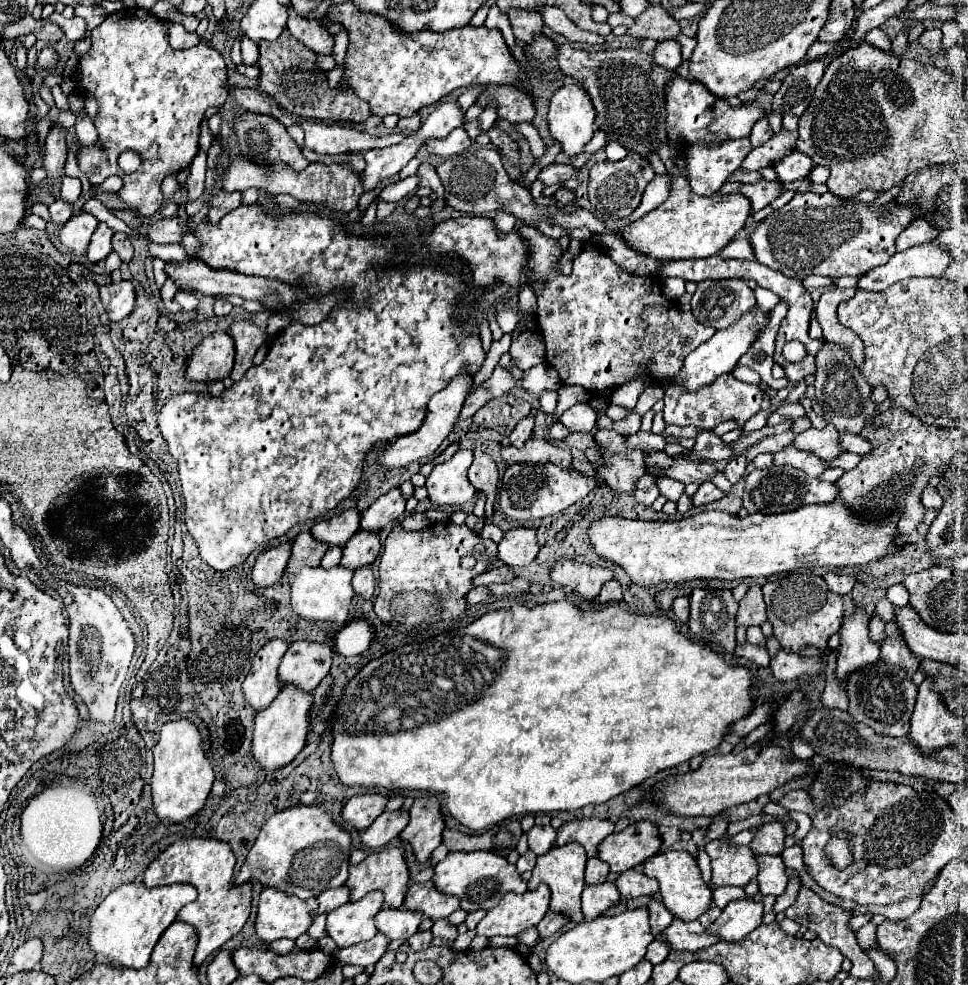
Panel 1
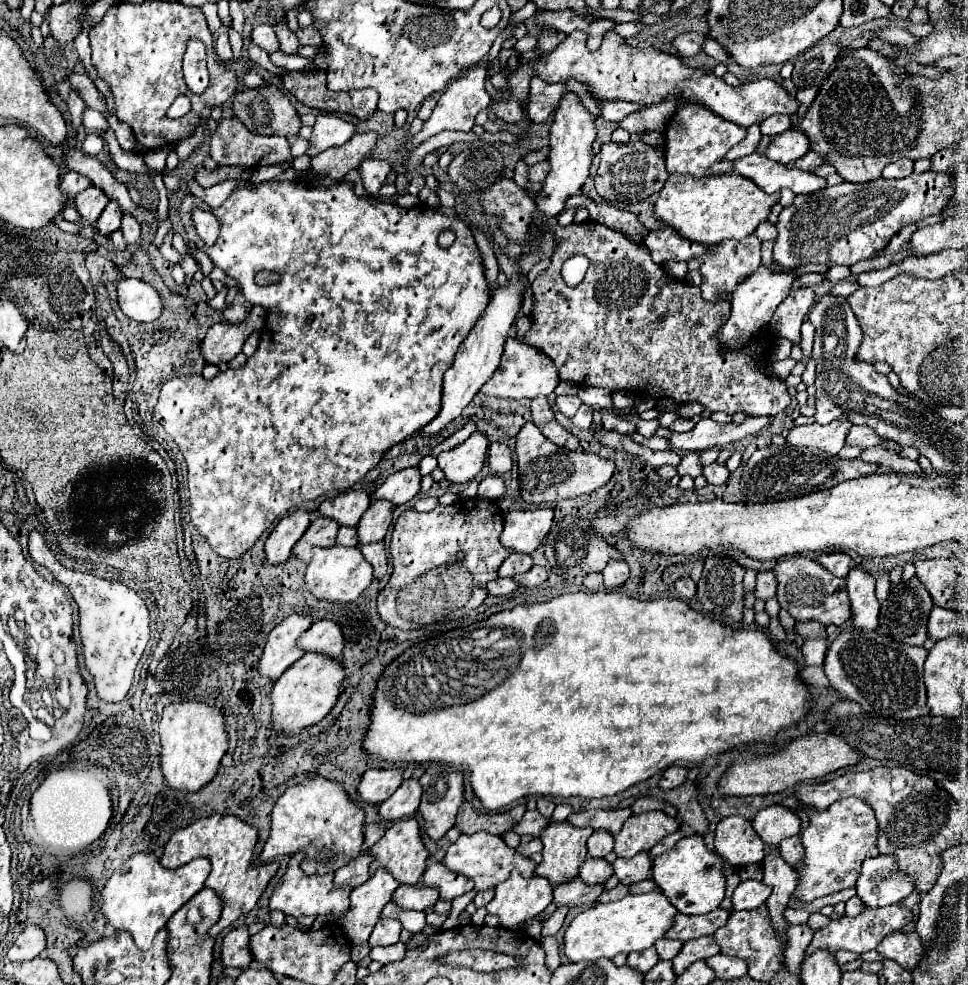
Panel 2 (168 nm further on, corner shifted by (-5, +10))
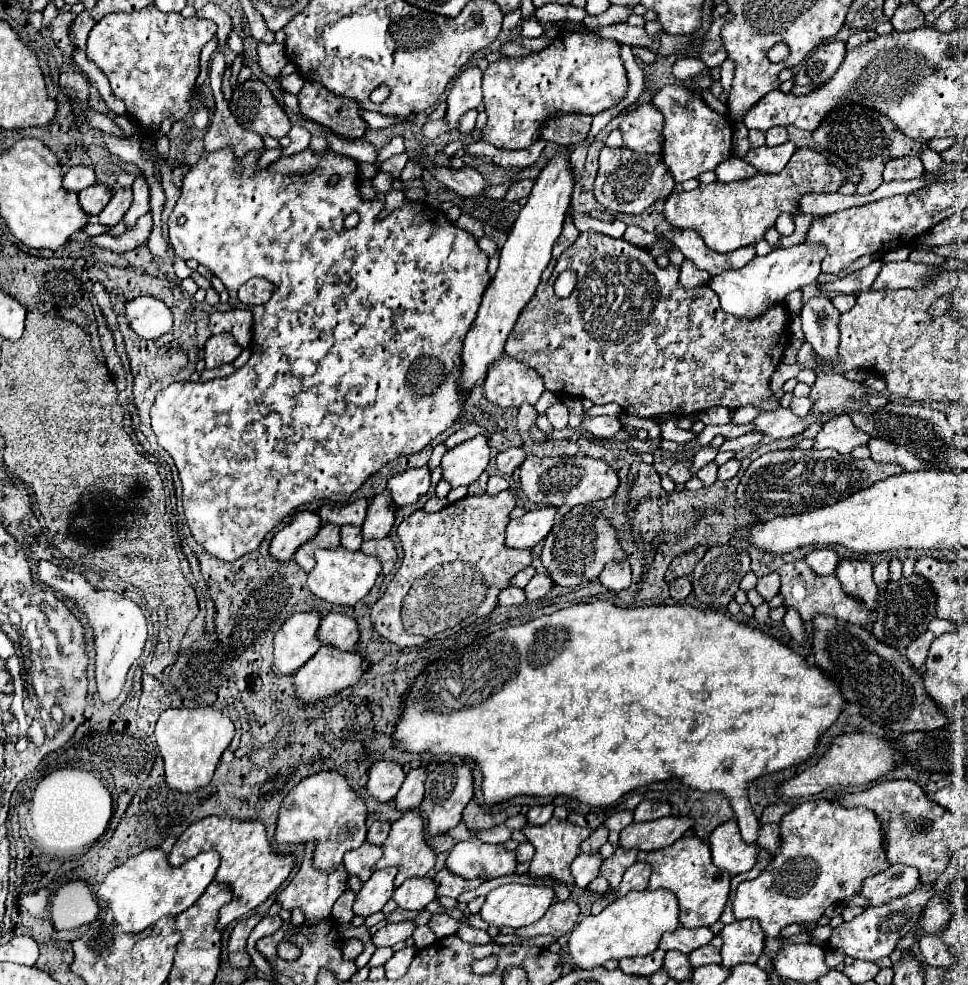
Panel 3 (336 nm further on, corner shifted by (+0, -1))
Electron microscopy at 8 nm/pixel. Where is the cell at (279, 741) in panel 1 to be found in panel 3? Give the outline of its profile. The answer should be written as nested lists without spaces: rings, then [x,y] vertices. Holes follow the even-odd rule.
[[[323,644],[317,654],[305,662],[295,674],[295,698],[299,704],[315,704],[317,700],[329,698],[337,692],[341,692],[343,688],[357,684],[357,680],[363,676],[367,668],[367,662],[363,658],[363,654],[359,650],[335,650],[335,646],[327,646]]]

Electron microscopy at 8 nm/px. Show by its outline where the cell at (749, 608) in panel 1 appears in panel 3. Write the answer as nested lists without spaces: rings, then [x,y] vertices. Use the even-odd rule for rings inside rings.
[[[773,572],[773,574],[767,574],[767,576],[761,576],[759,582],[757,582],[757,592],[763,596],[763,600],[771,600],[773,596],[779,594],[779,574]]]

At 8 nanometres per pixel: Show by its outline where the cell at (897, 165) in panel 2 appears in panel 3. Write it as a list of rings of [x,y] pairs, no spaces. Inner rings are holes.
[[[903,156],[903,158],[895,158],[887,162],[883,170],[883,178],[885,180],[911,180],[911,178],[921,176],[923,172],[925,168],[917,156]]]

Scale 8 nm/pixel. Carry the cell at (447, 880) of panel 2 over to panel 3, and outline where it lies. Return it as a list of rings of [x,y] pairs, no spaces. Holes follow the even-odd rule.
[[[443,868],[441,872],[437,872],[435,876],[439,888],[437,888],[437,896],[449,896],[449,898],[457,898],[461,892],[465,890],[473,890],[477,888],[485,878],[473,878],[473,880],[465,880],[453,872],[449,872],[447,868]]]

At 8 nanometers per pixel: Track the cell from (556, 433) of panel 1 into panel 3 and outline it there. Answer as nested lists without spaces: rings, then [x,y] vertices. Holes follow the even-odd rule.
[[[563,396],[561,398],[565,404],[567,404],[567,408],[569,408],[569,426],[579,426],[579,422],[583,420],[583,404],[581,404],[581,398],[577,398],[577,396]]]

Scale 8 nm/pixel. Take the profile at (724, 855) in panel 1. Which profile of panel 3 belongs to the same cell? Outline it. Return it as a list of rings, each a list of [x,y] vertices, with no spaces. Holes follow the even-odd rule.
[[[731,818],[725,824],[717,826],[709,836],[713,864],[727,870],[729,874],[741,874],[755,866],[757,850],[755,844],[747,844],[741,838],[737,820]]]

